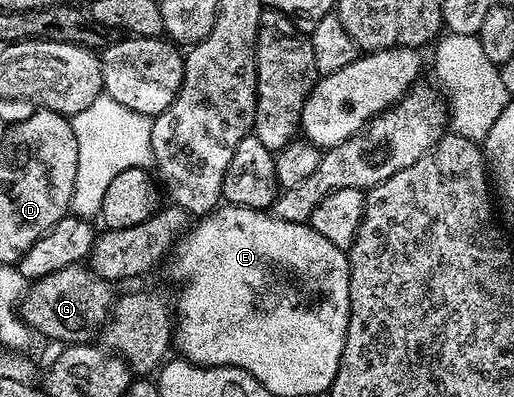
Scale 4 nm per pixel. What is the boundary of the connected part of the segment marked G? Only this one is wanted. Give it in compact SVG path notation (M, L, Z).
M74 264L34 281L18 305L18 314L32 333L40 332L47 340L60 340L65 346L86 344L102 333L111 315L111 305L117 299L111 288L112 281L103 280L90 267Z

